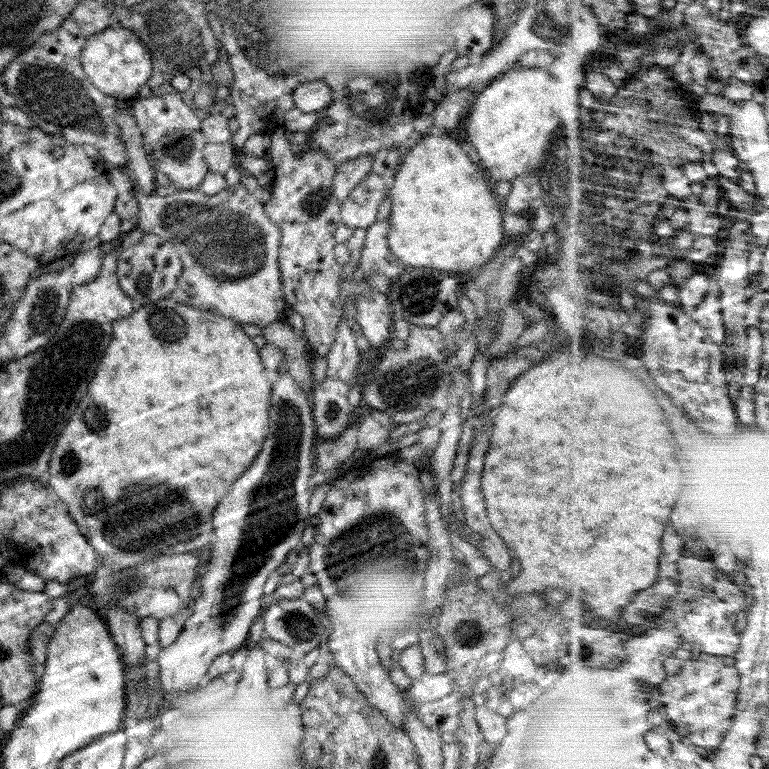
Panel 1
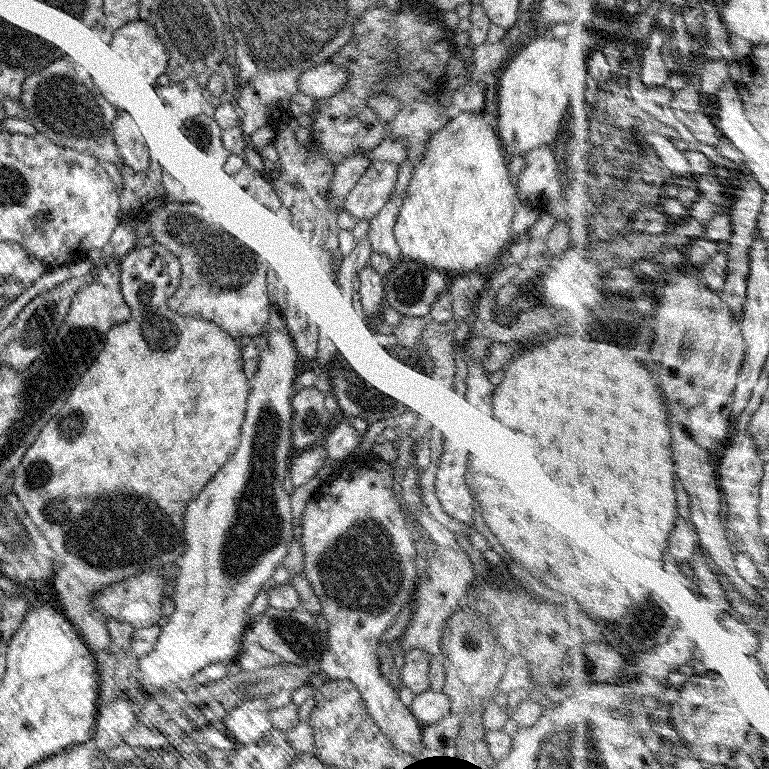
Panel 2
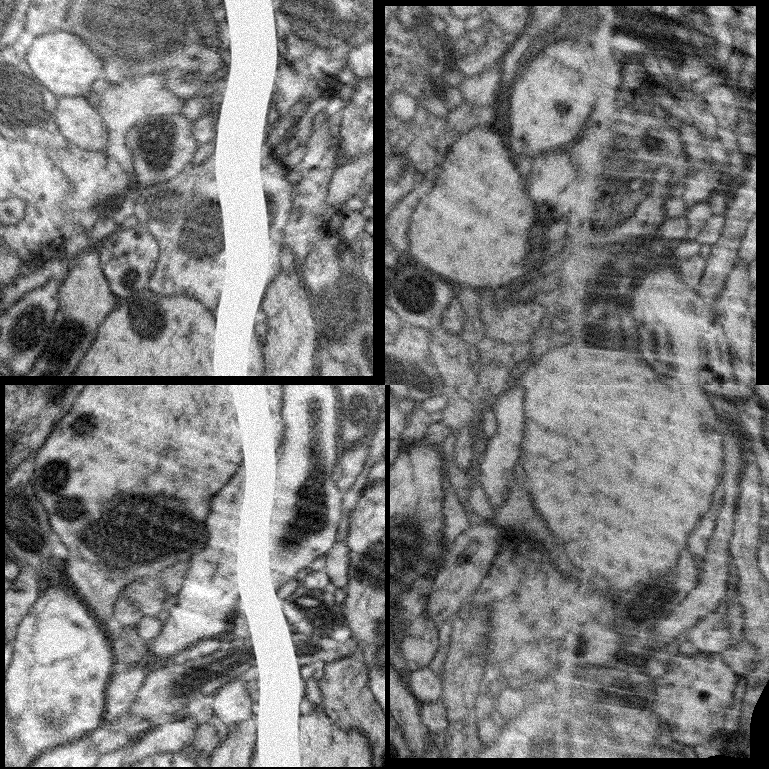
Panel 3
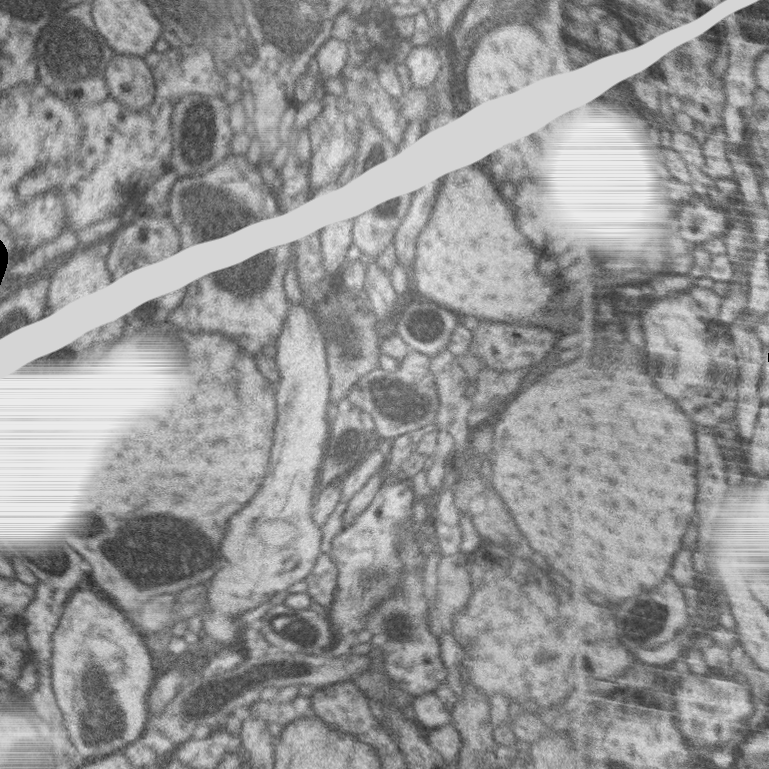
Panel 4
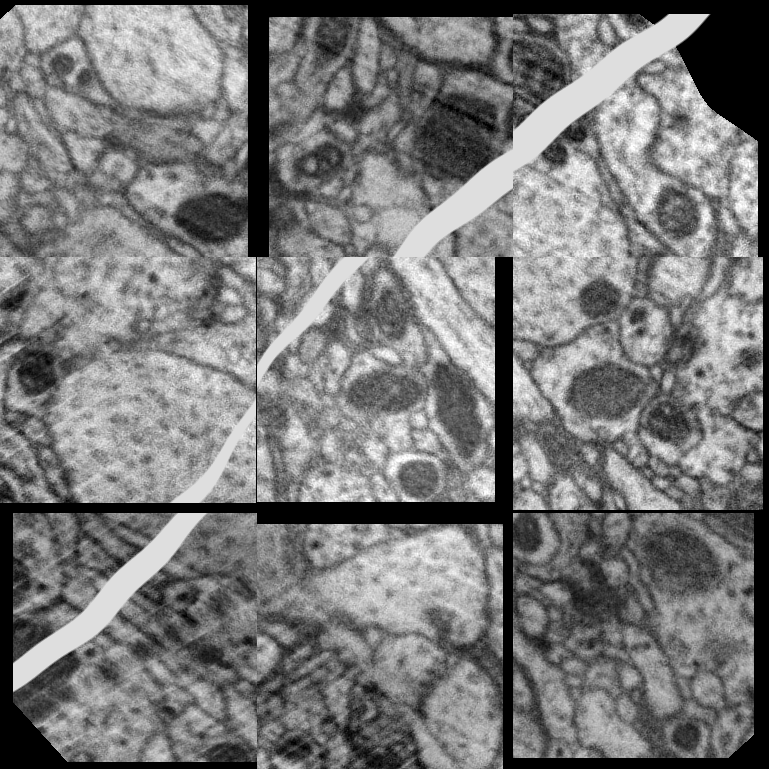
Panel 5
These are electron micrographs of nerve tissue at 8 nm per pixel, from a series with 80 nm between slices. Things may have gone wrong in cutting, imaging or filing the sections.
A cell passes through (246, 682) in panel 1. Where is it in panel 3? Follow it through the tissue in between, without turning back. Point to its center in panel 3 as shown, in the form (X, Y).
(233, 702)

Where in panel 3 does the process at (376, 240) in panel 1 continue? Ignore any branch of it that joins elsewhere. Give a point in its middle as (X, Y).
(397, 223)

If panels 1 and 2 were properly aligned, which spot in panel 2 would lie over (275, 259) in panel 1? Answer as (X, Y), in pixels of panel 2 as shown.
(265, 271)

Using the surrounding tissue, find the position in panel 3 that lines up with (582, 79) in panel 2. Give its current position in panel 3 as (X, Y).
(609, 83)

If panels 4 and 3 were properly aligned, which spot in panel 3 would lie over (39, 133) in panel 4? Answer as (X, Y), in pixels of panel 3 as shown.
(4, 167)

